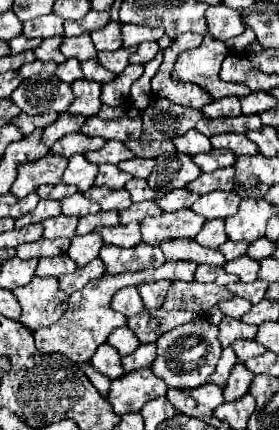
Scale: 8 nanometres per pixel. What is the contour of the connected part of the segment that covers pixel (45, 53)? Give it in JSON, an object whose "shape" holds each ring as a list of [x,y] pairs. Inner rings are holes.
{"shape":[[[54,36],[54,38],[48,38],[48,40],[44,40],[36,50],[34,50],[34,54],[36,54],[36,58],[38,60],[54,60],[54,62],[64,62],[66,58],[62,56],[62,52],[60,52],[60,44],[62,44],[62,38],[60,36]]]}

